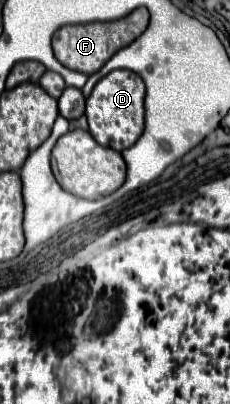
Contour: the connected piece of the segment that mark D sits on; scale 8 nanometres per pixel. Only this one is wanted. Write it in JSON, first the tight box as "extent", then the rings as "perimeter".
{"extent":[85,70,145,152],"perimeter":[[[113,70],[105,78],[97,82],[91,96],[87,98],[87,110],[85,116],[89,120],[89,132],[93,138],[107,148],[113,148],[117,152],[123,152],[125,148],[133,146],[137,138],[143,134],[143,110],[145,100],[145,84],[139,74],[131,70]]]}

